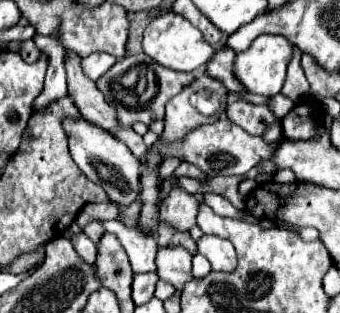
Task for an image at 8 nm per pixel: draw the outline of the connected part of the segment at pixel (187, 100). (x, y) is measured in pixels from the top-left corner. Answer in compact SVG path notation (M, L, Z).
M202 71L188 87L184 87L174 99L168 101L166 105L166 115L164 115L164 131L162 135L158 137L164 145L170 145L170 143L176 143L176 141L182 141L190 131L194 131L196 127L200 125L206 125L206 123L212 123L216 121L216 115L209 117L198 113L196 111L196 102L198 89L214 89L220 93L222 97L222 109L224 109L224 103L226 103L226 87L222 83L218 83L216 79L212 79L206 71Z

